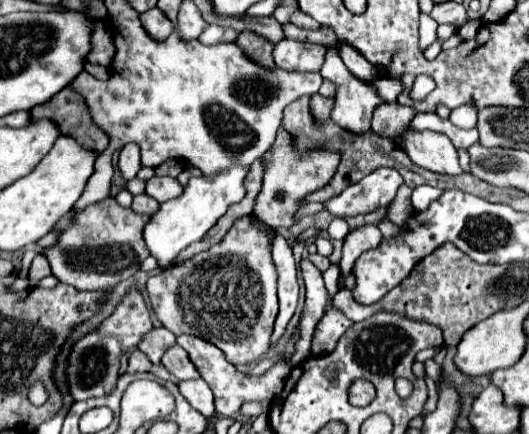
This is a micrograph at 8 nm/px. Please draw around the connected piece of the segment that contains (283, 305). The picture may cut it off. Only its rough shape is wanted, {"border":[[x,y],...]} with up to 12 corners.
{"border":[[272,234],[272,260],[278,270],[280,314],[276,344],[298,304],[298,282],[292,248]]}

